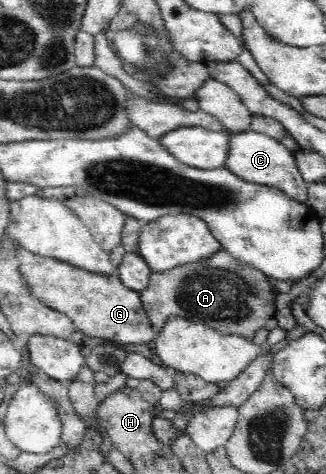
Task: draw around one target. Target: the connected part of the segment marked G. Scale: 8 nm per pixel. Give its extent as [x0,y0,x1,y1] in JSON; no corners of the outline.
[18,249,158,344]

